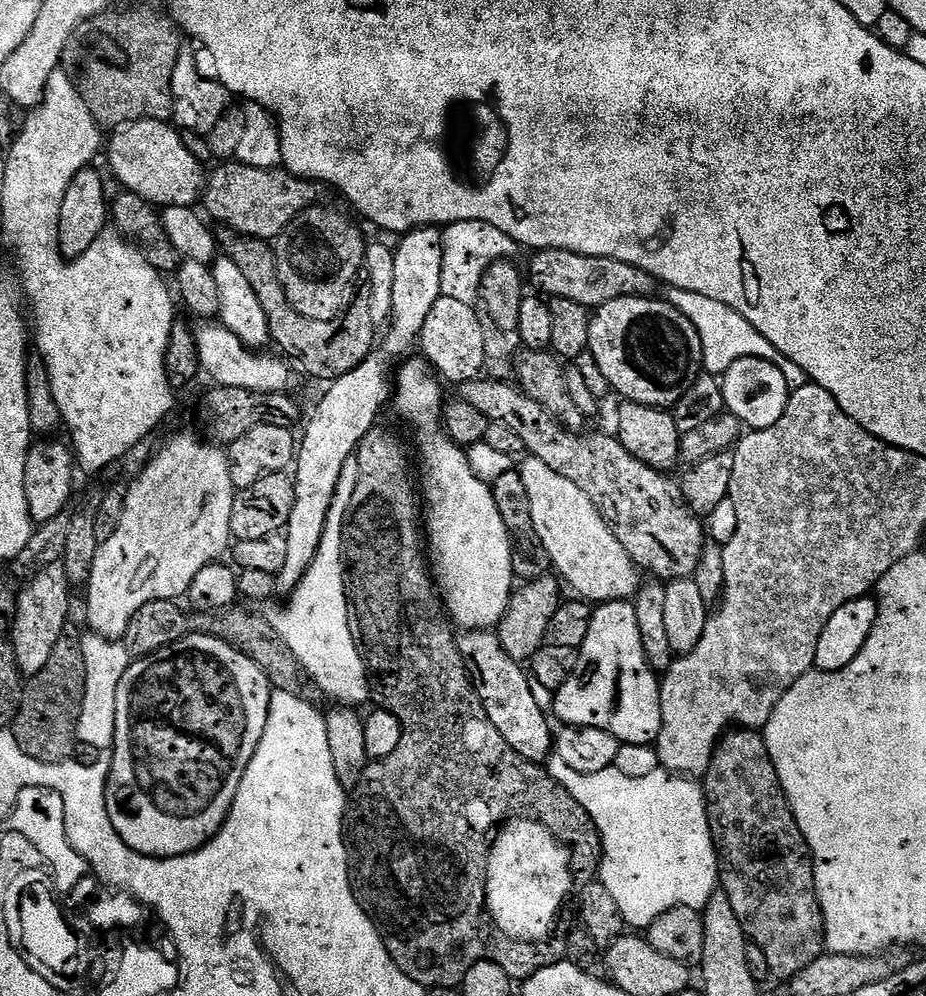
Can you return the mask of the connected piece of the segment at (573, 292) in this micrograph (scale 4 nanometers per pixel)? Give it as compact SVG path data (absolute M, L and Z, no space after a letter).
M541 248L533 256L536 257L532 260L531 287L533 284L537 293L554 300L570 298L570 302L578 302L578 306L595 310L606 306L606 302L614 302L614 298L652 298L657 295L658 281L646 274L646 270L630 266L630 262L618 262L614 258L598 258L557 248Z

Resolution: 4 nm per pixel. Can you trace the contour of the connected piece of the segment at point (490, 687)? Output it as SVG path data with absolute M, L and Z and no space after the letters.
M492 630L461 631L456 645L466 662L466 670L472 674L472 683L482 706L490 722L494 722L494 730L498 730L522 758L533 762L547 761L554 752L554 728L548 725L548 716L536 697L537 689L529 673L520 669L523 668L521 661L510 658L510 654L502 650L500 637Z

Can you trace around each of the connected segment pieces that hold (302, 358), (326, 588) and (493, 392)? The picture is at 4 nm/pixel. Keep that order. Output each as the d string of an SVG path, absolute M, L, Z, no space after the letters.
M231 230L221 231L218 236L218 248L223 255L238 266L254 289L262 310L266 313L266 322L272 334L271 343L281 348L285 357L297 360L316 380L331 382L342 378L342 374L350 374L378 344L378 329L374 326L374 317L370 314L370 288L359 289L358 295L348 305L339 320L318 322L314 318L306 318L290 306L286 298L286 290L282 290L282 282L278 274L276 249L267 240L259 240L253 236L242 236Z
M350 459L342 466L342 478L338 478L338 490L334 502L330 502L330 514L326 518L326 530L318 546L318 554L306 570L302 582L287 597L285 608L267 613L268 621L278 634L294 650L298 662L306 666L310 678L318 682L329 701L344 706L361 706L370 700L370 677L364 665L364 655L356 645L352 633L352 614L348 607L348 585L344 567L344 520L350 510L350 498L358 487L358 462Z
M491 378L471 380L459 385L458 396L481 411L489 422L514 430L525 442L527 455L531 459L546 462L550 470L558 470L562 478L570 478L570 482L574 482L574 486L578 486L578 490L582 490L582 494L586 494L586 498L598 506L602 518L606 518L610 530L614 530L614 538L626 546L626 554L630 554L637 568L645 573L652 572L648 574L661 582L695 577L704 553L706 524L697 513L690 511L679 483L675 479L671 480L673 477L669 473L654 470L646 466L646 462L638 462L638 458L634 458L634 454L630 454L630 450L626 450L626 446L622 446L615 435L584 436L580 432L570 431L515 383Z

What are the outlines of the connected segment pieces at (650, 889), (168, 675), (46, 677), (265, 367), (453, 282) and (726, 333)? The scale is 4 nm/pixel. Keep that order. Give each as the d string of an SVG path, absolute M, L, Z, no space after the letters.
M553 755L548 771L555 780L592 816L600 831L602 859L599 883L610 890L625 925L632 930L646 930L666 910L686 906L703 911L719 887L719 856L708 825L708 799L695 779L673 774L661 768L649 777L630 778L616 767L598 770L598 774L581 774L571 769L560 756Z
M193 631L180 639L179 647L192 649L182 653L181 656L157 654L133 659L129 664L118 692L116 742L110 749L112 769L108 772L108 789L106 790L106 810L110 814L110 822L114 822L114 830L118 830L118 838L122 838L122 842L126 842L126 846L130 846L130 850L143 856L157 856L160 860L196 852L198 849L206 847L220 832L220 827L232 809L232 803L238 794L242 778L246 774L246 766L250 766L250 758L254 758L254 754L262 742L262 734L268 725L268 711L274 691L264 671L249 656L242 654L237 648L226 642Z
M65 634L54 646L50 662L38 675L27 681L18 718L11 726L18 746L38 762L61 764L76 755L78 718L82 714L82 698L86 694L86 658L82 654L79 635Z
M204 322L201 328L195 329L200 355L201 369L213 381L213 385L221 388L241 388L242 390L258 390L259 392L288 392L288 383L292 380L292 372L288 369L289 361L276 356L264 356L263 351L247 348L232 331L220 322Z
M477 220L447 225L443 233L442 293L450 298L458 298L458 302L475 305L482 274L486 274L486 270L494 262L515 257L518 245L509 236L502 234L502 230Z
M669 287L667 292L668 303L686 314L686 318L690 318L694 330L698 330L698 338L702 338L704 372L707 375L720 378L726 370L730 370L730 366L734 366L734 362L742 358L762 358L782 370L789 389L795 390L810 383L802 366L798 366L798 362L790 362L790 358L770 346L770 342L762 338L762 334L758 334L758 330L754 330L754 326L750 326L750 322L746 322L746 318L742 318L738 310L730 310L730 306L722 306L722 302L714 302L714 298L706 298L702 294L694 294L681 288Z

